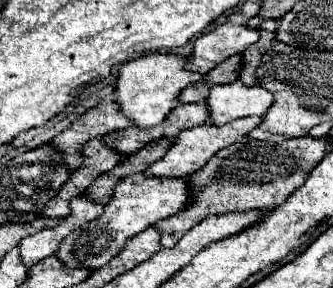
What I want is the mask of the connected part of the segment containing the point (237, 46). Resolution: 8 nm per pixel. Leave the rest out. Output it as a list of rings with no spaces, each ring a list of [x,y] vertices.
[[[228,21],[194,41],[194,53],[186,67],[206,75],[218,63],[242,53],[246,47],[256,43],[258,37],[260,33],[256,29],[248,29],[244,23],[234,25]]]

